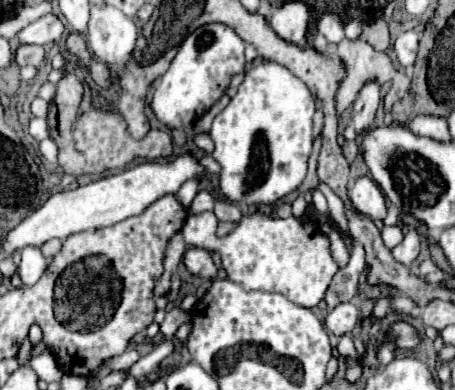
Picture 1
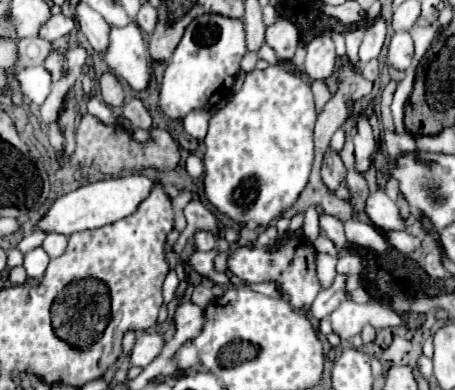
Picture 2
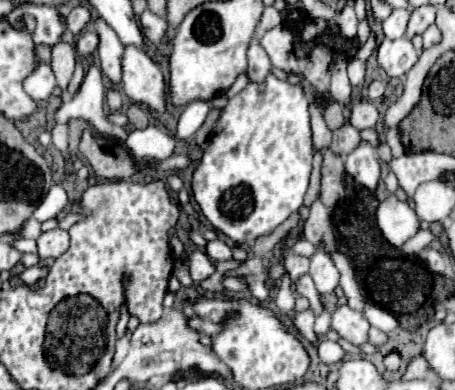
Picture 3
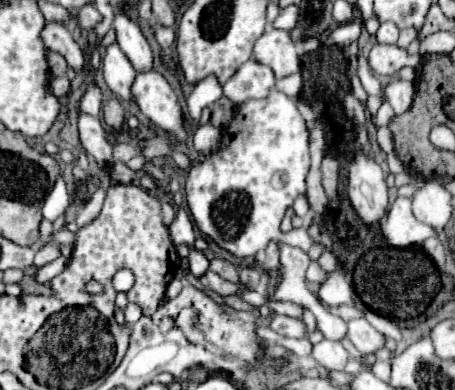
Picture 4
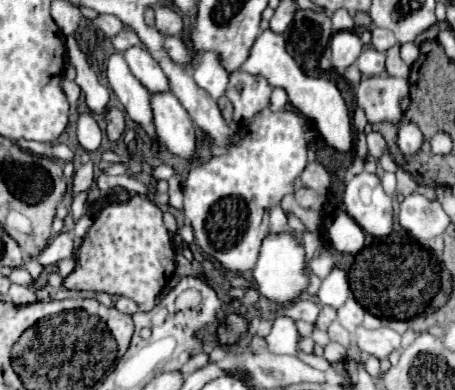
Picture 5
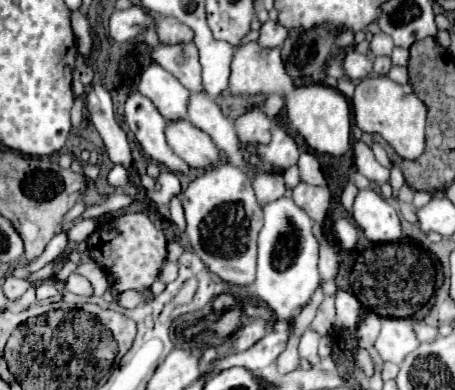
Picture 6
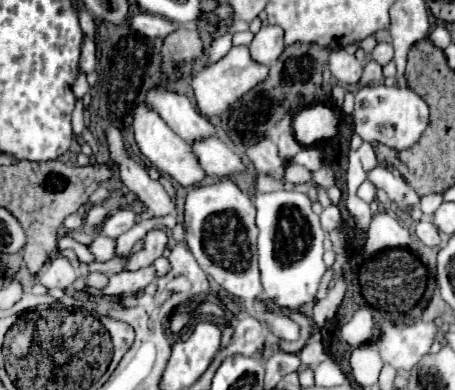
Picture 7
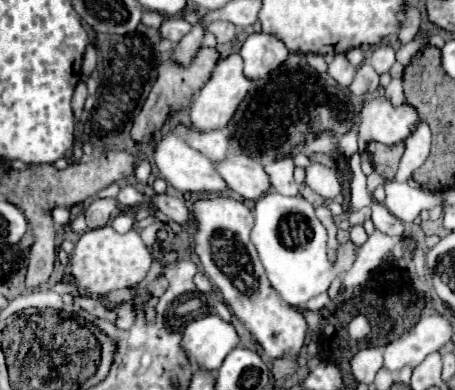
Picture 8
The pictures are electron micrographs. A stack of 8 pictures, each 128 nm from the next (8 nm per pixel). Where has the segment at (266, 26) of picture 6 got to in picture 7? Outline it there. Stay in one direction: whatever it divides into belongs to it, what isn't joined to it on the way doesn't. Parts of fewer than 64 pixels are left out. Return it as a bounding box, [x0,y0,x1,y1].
[250,24,284,64]

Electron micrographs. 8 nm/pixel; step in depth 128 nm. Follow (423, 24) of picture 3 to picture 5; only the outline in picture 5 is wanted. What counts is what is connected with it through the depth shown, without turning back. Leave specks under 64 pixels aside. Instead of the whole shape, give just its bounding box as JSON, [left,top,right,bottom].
[386,44,410,80]

